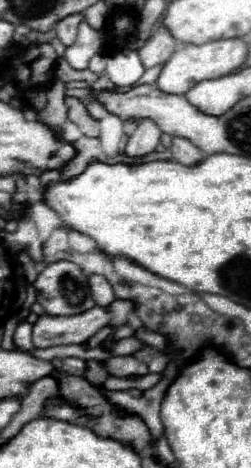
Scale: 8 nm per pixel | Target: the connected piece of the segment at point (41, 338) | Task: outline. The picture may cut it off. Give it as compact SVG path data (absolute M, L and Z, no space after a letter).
M114 300L108 308L94 306L78 316L50 316L44 314L34 322L32 340L36 348L50 348L58 344L84 344L102 326L126 324L126 314L132 310L132 302Z

